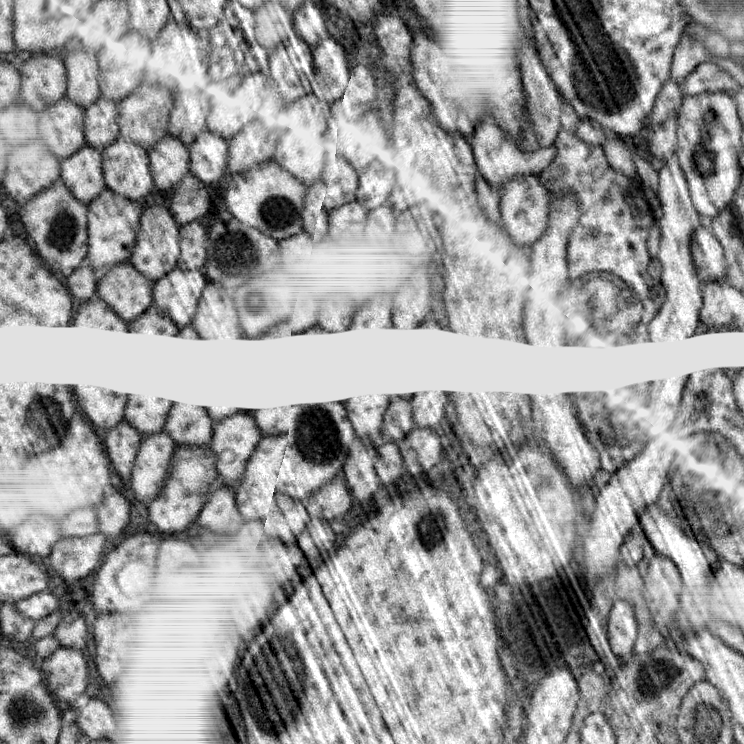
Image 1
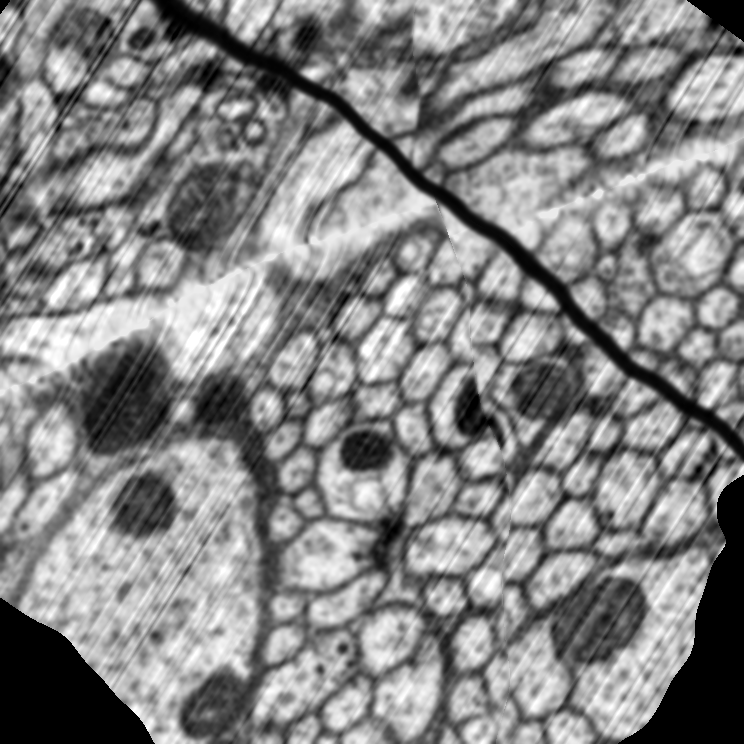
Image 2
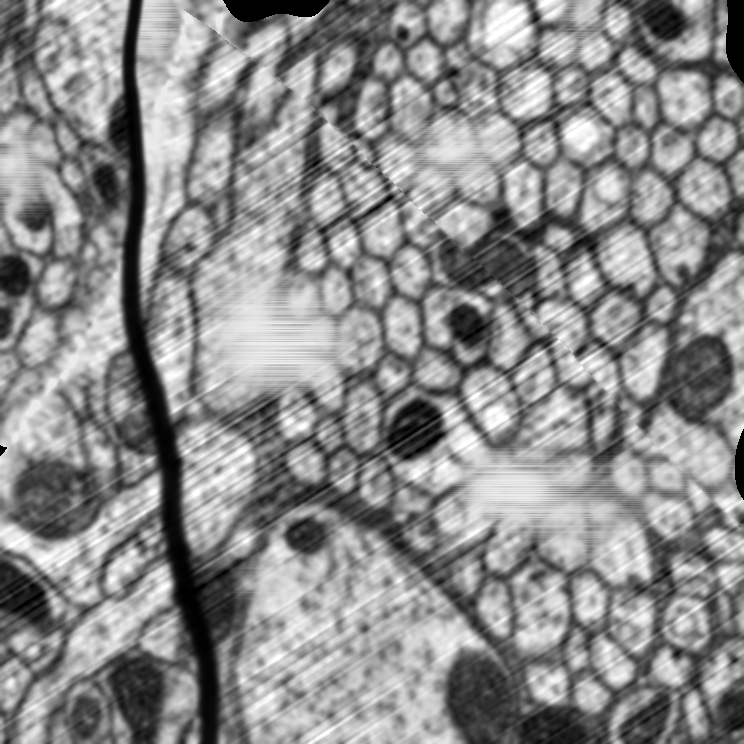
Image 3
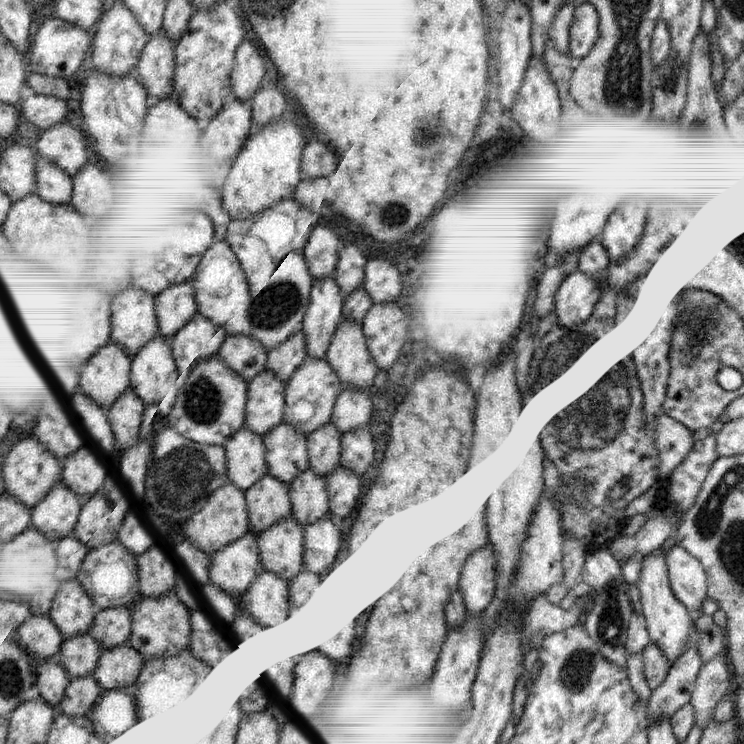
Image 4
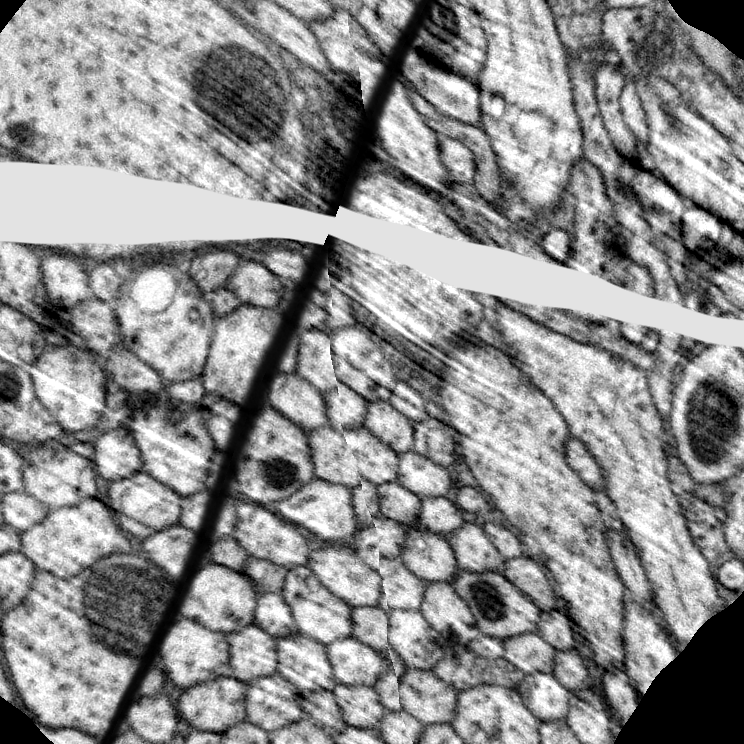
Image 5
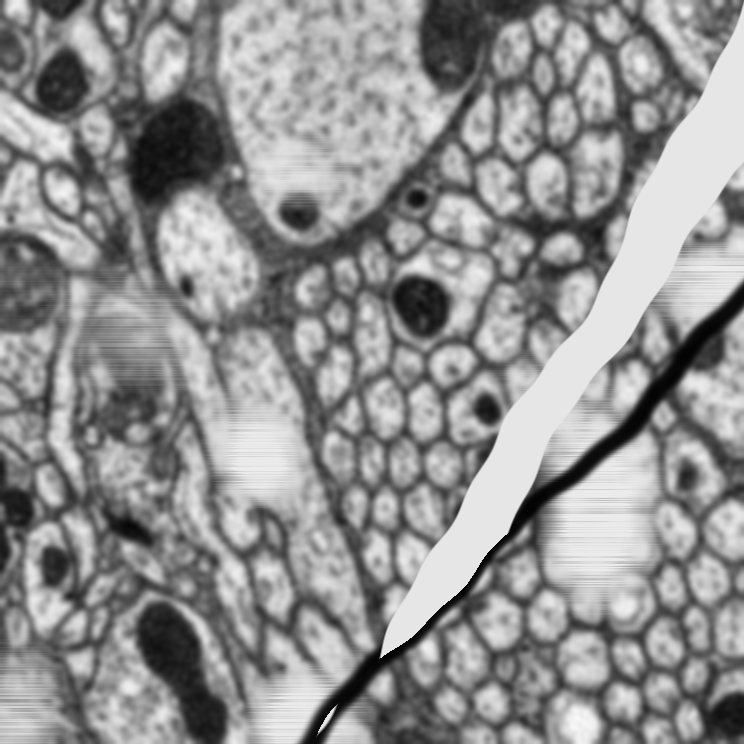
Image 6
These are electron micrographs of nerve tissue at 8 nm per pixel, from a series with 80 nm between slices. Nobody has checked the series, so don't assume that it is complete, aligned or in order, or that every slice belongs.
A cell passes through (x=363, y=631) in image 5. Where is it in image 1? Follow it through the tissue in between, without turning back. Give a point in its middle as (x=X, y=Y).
(x=189, y=117)

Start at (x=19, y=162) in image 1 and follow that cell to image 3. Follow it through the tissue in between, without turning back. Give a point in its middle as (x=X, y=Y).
(x=702, y=186)

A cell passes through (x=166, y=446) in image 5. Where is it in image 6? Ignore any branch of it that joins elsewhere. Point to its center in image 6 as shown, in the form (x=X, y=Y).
(x=572, y=297)

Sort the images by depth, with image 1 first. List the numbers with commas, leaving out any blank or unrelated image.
1, 6, 3, 4, 2, 5

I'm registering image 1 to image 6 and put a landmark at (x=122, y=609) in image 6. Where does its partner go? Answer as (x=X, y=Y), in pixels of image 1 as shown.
(x=642, y=103)

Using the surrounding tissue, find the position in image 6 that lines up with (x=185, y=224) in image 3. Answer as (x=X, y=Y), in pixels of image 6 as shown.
(x=248, y=547)

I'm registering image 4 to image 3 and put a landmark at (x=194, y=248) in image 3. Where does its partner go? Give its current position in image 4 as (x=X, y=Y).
(x=487, y=552)

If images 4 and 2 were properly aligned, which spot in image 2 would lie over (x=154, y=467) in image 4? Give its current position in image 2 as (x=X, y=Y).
(x=559, y=419)

